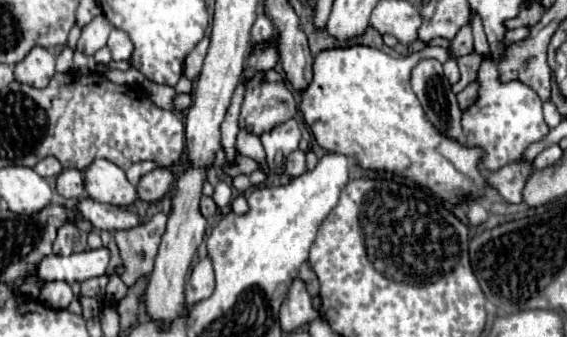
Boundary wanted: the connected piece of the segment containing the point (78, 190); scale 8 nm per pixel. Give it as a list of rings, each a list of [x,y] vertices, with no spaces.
[[[65,169],[57,177],[57,193],[63,197],[73,197],[73,199],[83,197],[85,195],[83,173],[79,169]]]

